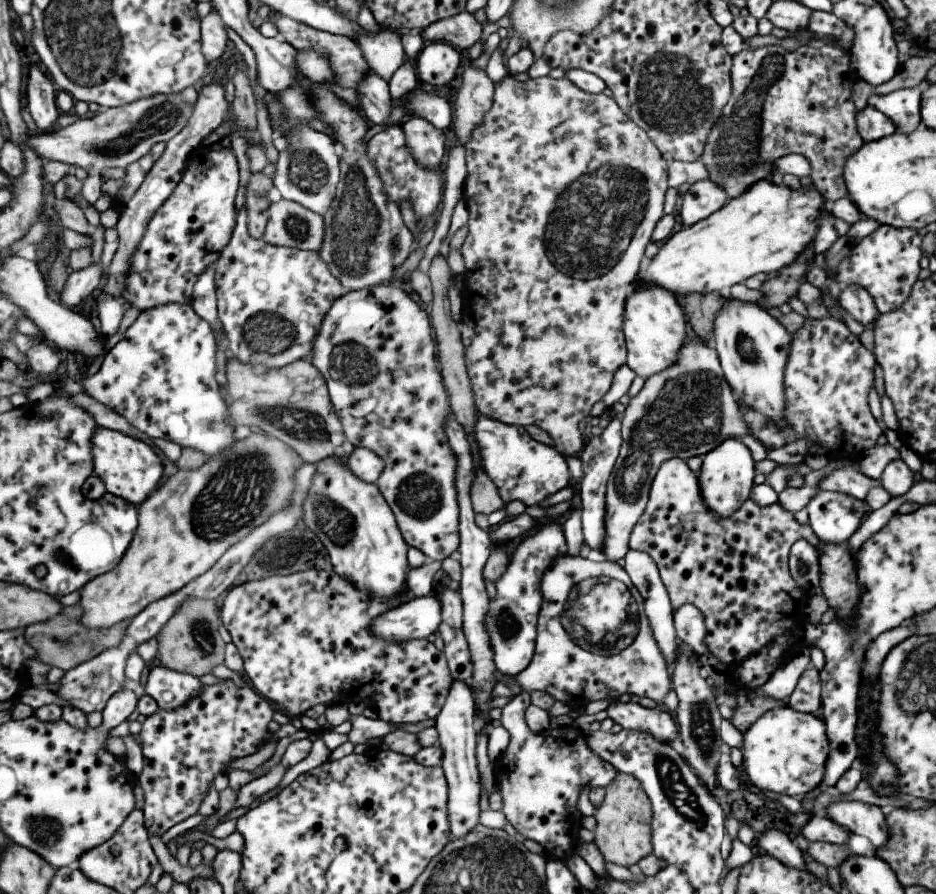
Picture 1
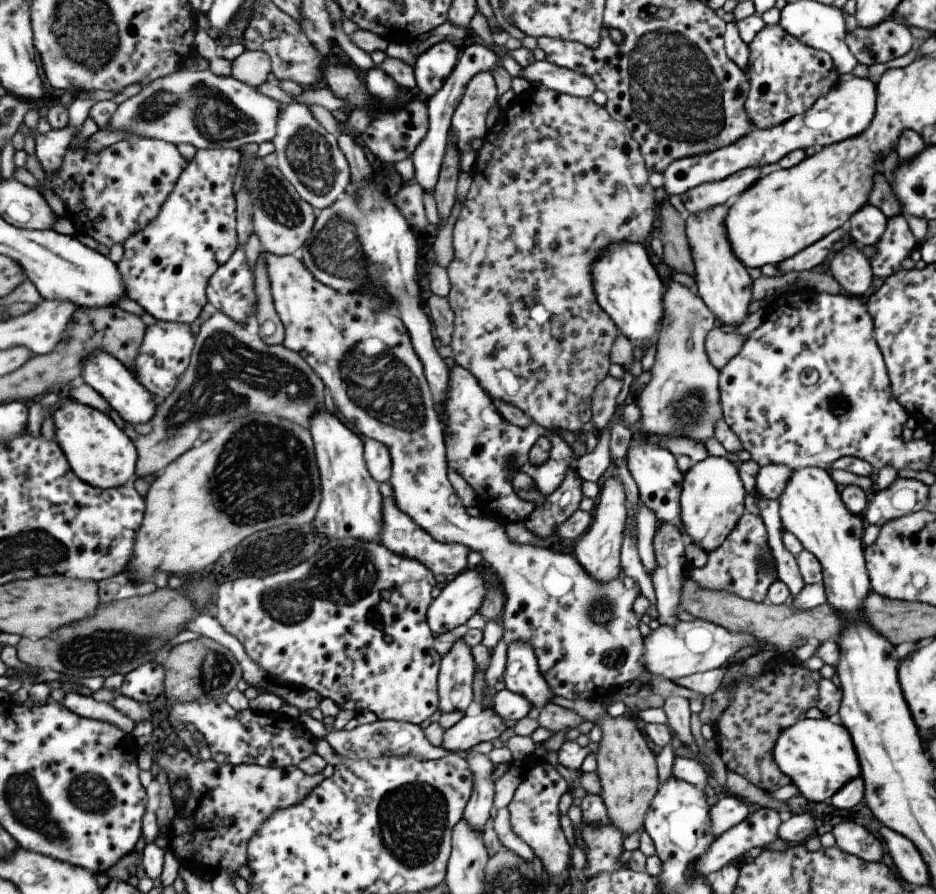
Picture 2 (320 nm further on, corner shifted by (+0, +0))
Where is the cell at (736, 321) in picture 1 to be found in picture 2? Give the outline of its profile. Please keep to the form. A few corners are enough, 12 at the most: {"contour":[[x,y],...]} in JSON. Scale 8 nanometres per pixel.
{"contour":[[729,204],[684,215],[694,291],[737,328],[752,280],[724,225]]}

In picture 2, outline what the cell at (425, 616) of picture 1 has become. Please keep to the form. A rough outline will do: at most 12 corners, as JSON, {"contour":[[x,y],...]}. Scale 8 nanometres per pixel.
{"contour":[[483,567],[440,586],[426,610],[433,634],[464,624],[486,592]]}

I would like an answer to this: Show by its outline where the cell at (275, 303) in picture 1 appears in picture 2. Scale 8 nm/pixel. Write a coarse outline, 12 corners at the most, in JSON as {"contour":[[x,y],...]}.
{"contour":[[238,246],[207,280],[209,309],[254,315],[254,278]]}

